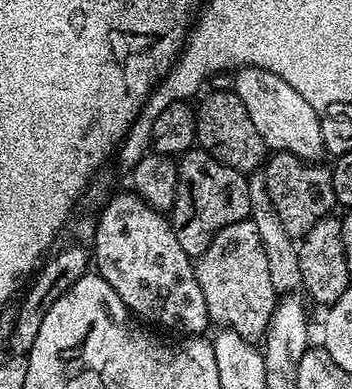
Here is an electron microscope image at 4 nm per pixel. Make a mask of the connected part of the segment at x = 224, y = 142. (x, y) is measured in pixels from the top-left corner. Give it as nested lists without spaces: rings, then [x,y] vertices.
[[[211,91],[200,100],[200,106],[195,107],[199,149],[214,156],[214,160],[222,160],[222,164],[234,168],[242,175],[248,176],[259,171],[265,165],[270,151],[262,136],[258,136],[258,128],[254,128],[254,120],[250,120],[250,112],[246,112],[244,101],[233,91]]]

